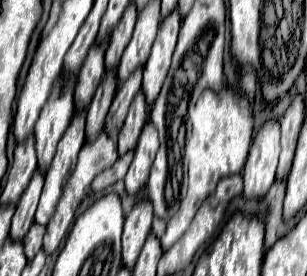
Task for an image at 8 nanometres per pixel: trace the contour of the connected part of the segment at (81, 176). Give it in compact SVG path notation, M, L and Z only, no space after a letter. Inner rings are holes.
M103 132L103 134L97 136L95 142L87 142L87 144L81 148L81 152L79 152L79 162L77 162L77 166L75 166L75 170L73 170L73 174L71 174L71 178L69 178L69 182L67 182L67 186L65 186L65 192L63 192L59 204L57 204L57 210L55 210L51 222L47 224L47 234L45 234L45 240L43 240L43 250L45 250L47 254L53 254L53 252L59 248L59 244L63 242L63 238L67 236L67 232L69 232L69 228L71 228L71 222L73 222L73 216L75 216L75 210L77 210L77 206L81 204L83 196L89 192L87 188L89 188L91 180L93 180L101 170L113 166L117 158L119 158L119 154L117 154L117 134L109 136L109 134Z

